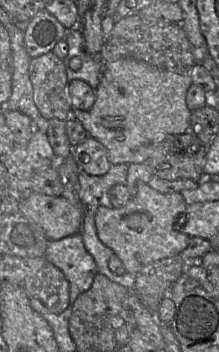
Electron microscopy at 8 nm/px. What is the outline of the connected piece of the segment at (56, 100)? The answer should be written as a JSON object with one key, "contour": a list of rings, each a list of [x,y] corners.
{"contour":[[[48,52],[30,59],[28,73],[33,87],[33,101],[40,116],[48,120],[69,119],[72,106],[67,92],[69,80],[64,61]]]}

